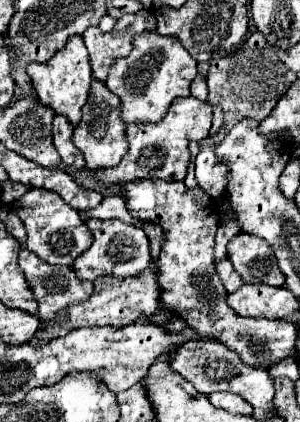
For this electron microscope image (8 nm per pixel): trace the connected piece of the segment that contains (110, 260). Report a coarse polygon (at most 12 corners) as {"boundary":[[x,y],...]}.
{"boundary":[[87,220],[95,240],[73,268],[133,276],[151,262],[147,234],[121,220]]}

